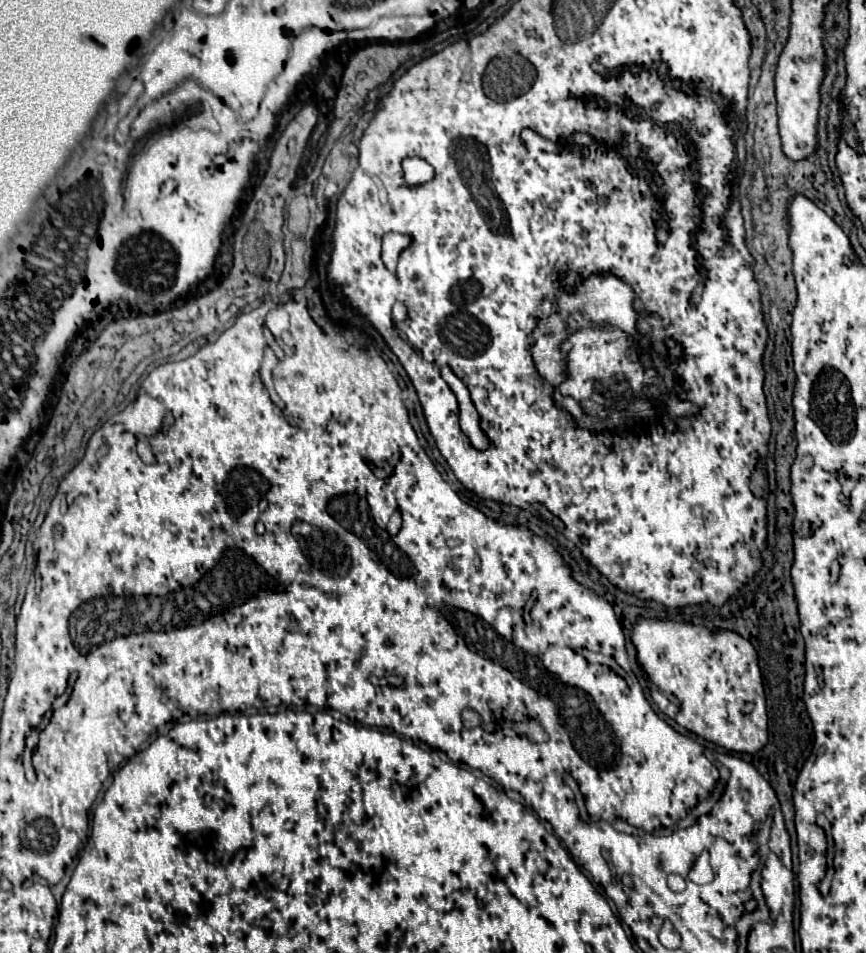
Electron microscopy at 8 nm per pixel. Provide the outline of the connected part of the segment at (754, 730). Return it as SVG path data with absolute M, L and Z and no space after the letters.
M639 619L633 625L633 643L637 647L637 659L649 675L651 697L657 707L687 731L737 753L755 753L768 742L768 716L763 679L757 653L749 641L731 631L707 631L705 627Z

